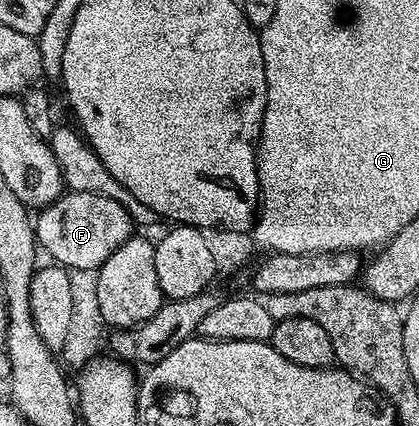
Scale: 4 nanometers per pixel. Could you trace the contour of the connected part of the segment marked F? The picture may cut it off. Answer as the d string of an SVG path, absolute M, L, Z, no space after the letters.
M69 190L46 206L35 218L37 245L50 254L56 265L69 272L96 272L127 239L134 237L135 225L123 206L105 196Z

